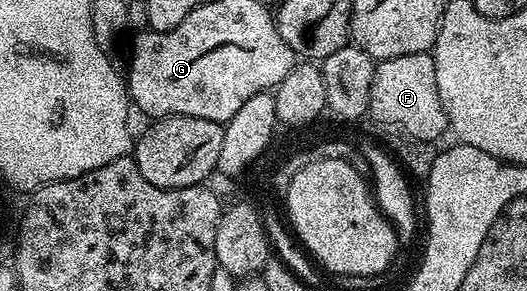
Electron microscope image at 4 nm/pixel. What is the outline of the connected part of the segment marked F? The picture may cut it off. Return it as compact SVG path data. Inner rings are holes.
M434 54L406 55L376 62L369 115L379 123L400 127L399 131L412 139L439 141L449 124L441 105L441 93L437 93Z

